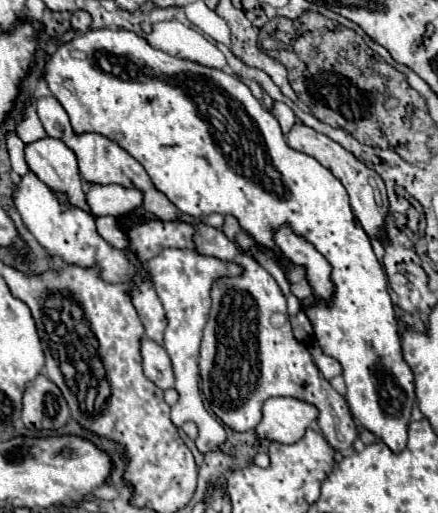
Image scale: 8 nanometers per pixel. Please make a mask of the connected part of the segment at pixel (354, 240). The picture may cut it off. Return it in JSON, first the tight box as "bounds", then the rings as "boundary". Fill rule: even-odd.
{"bounds":[45,28,415,452],"boundary":[[[101,28],[77,34],[75,40],[59,46],[49,58],[45,80],[53,96],[67,110],[75,132],[97,132],[117,142],[147,170],[153,186],[181,212],[195,218],[207,218],[213,212],[223,216],[233,214],[255,242],[271,250],[275,248],[273,230],[285,222],[315,244],[331,262],[331,278],[335,282],[331,308],[319,304],[307,310],[315,340],[323,354],[333,356],[343,366],[347,384],[345,400],[353,418],[365,430],[377,434],[393,452],[401,452],[407,442],[407,426],[415,404],[415,378],[401,354],[395,310],[387,294],[383,266],[375,258],[369,236],[357,226],[343,184],[315,158],[287,146],[275,116],[259,104],[239,78],[155,50],[135,32]]]}

